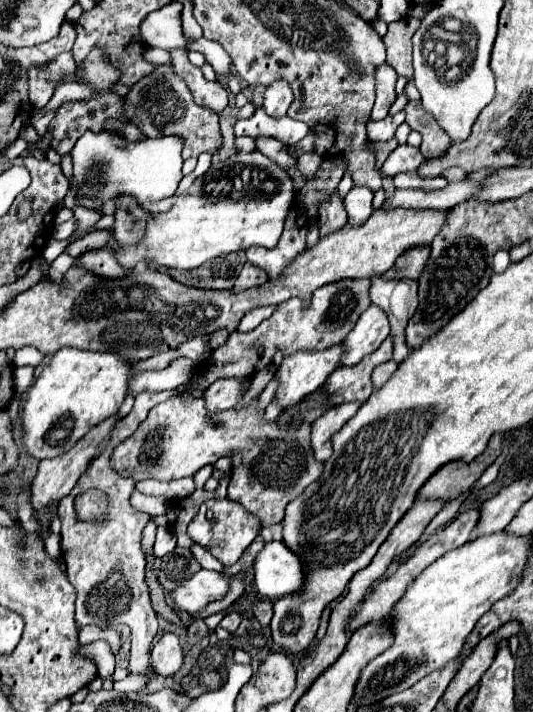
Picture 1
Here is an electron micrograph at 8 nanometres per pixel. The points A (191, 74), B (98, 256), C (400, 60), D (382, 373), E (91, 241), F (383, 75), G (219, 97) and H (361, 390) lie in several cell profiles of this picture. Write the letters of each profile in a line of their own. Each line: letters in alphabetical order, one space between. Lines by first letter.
A G
B
C
D
E
F
H

